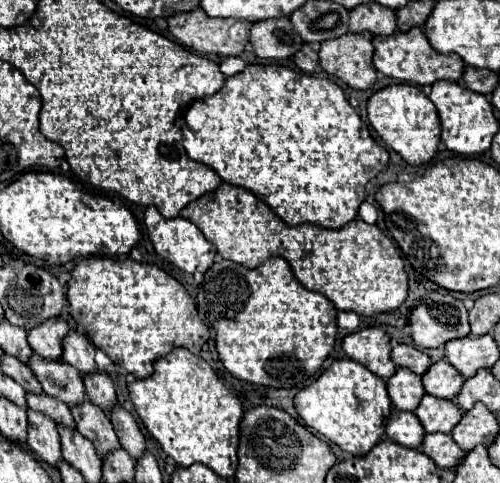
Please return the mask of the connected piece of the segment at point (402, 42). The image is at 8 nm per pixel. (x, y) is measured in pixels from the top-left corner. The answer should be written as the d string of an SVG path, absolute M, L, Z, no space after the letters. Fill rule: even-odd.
M412 28L410 32L394 32L392 36L376 36L374 38L374 66L384 76L414 84L414 86L430 86L438 80L458 82L464 72L464 60L456 54L438 54L430 44L422 28Z

